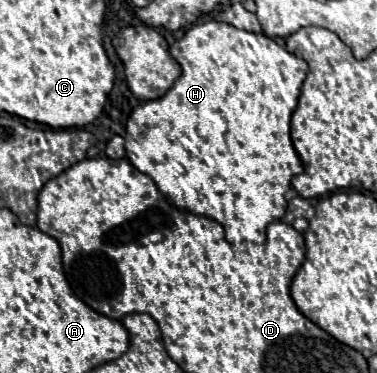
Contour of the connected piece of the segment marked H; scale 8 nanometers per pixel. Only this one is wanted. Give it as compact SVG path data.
M212 19L194 23L190 29L186 29L184 37L170 45L170 55L182 67L182 75L176 79L176 83L172 85L172 89L164 97L154 99L154 101L144 101L144 103L134 107L134 111L130 113L130 119L126 123L126 145L124 145L126 147L126 157L138 171L150 175L152 181L158 185L160 193L164 193L178 209L186 209L194 215L204 215L204 217L210 217L210 219L218 221L226 231L226 241L228 243L240 243L240 241L264 243L266 241L266 227L272 221L282 219L282 215L286 213L284 193L290 189L292 177L304 171L304 167L298 159L298 153L296 153L296 149L290 141L290 117L292 117L292 111L296 109L300 89L302 89L302 83L306 79L308 65L306 65L304 59L292 55L290 51L280 47L274 39L266 37L264 33L258 33L258 35L248 33L248 31L236 29L228 23L218 23L218 21L212 21Z

